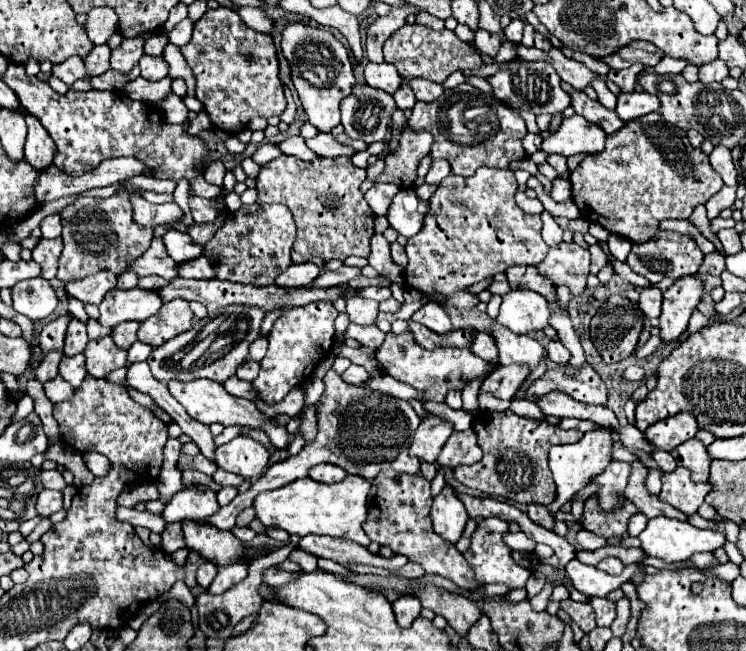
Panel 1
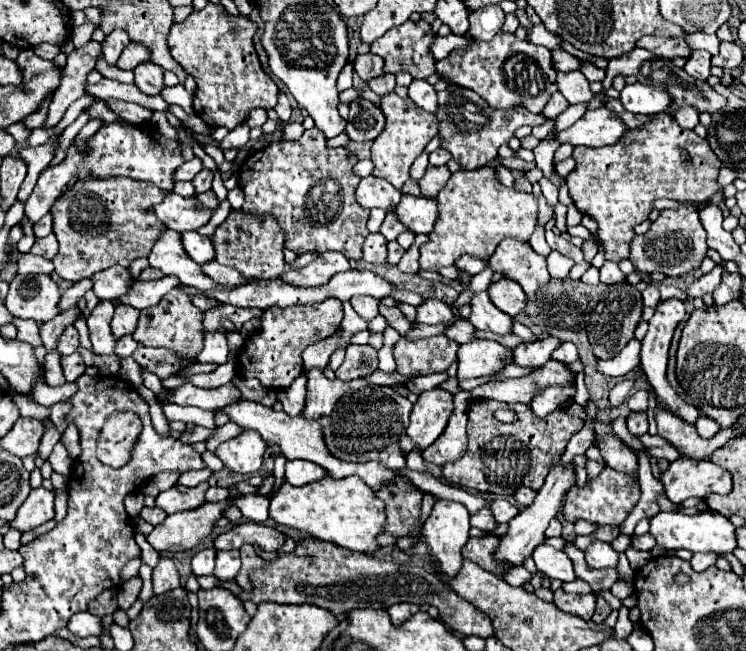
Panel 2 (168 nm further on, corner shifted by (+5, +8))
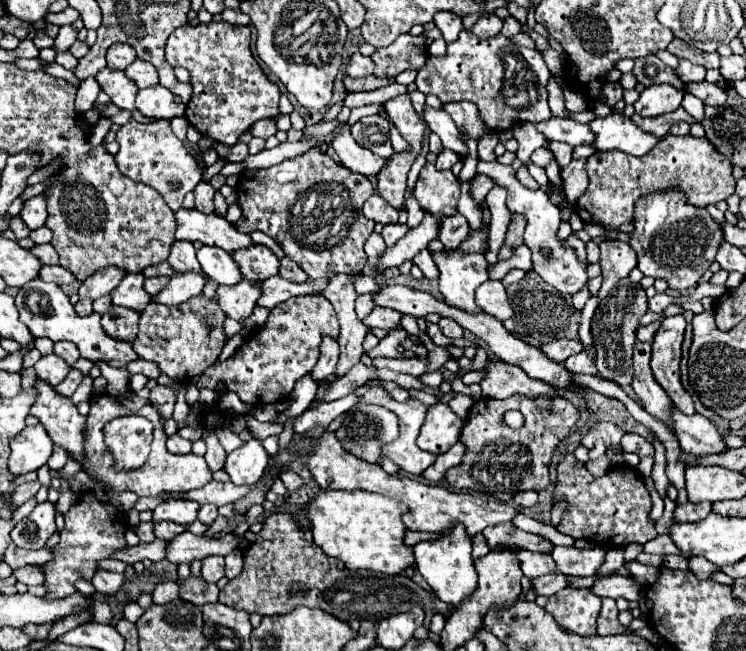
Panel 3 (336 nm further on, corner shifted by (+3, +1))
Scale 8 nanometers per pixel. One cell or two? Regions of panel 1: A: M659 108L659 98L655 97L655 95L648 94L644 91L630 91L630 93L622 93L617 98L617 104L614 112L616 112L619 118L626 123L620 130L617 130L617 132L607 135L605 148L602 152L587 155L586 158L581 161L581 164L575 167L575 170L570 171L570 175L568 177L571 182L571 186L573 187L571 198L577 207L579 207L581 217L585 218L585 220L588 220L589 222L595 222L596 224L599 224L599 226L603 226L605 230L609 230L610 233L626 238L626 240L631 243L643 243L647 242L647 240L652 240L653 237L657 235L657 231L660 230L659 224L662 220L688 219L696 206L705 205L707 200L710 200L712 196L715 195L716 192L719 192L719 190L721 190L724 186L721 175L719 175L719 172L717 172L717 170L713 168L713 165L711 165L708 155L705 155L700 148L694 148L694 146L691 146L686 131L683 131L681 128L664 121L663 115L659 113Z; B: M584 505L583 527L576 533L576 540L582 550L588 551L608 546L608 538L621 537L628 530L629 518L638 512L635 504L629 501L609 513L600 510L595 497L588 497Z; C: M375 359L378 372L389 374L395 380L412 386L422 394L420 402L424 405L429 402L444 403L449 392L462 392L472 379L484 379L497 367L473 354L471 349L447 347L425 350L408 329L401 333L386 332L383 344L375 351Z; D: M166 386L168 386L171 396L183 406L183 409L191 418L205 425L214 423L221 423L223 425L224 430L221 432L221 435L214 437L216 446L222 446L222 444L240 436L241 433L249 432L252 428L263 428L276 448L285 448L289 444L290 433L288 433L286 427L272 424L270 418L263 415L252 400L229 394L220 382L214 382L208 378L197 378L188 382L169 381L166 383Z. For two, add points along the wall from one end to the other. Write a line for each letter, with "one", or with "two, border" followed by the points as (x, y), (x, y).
A: two, border (658, 111), (645, 113), (626, 122)
B: two, border (583, 527), (595, 533), (607, 538)
C: one
D: two, border (224, 427), (231, 424), (243, 424), (251, 428)

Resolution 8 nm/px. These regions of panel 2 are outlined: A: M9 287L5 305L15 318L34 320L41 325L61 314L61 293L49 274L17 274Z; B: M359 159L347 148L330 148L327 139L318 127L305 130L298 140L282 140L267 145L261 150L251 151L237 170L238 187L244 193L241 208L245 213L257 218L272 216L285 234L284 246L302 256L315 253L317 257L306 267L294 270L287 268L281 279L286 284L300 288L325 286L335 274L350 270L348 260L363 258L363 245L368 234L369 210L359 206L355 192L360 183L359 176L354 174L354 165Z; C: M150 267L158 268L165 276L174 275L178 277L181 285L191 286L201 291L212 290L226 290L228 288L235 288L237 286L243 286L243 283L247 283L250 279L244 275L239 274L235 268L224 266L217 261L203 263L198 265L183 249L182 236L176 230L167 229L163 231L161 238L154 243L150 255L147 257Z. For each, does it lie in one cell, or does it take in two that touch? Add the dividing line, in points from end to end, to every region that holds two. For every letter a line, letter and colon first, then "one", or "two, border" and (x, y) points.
A: one
B: two, border (317, 255), (323, 251), (333, 250), (342, 253), (348, 259)
C: two, border (201, 265), (201, 269), (209, 277), (227, 288)

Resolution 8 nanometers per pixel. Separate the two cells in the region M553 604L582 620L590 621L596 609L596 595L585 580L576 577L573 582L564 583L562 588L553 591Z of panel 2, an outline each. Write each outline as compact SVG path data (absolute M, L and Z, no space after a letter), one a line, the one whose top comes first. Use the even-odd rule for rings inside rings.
M576 577L573 582L564 583L562 590L571 594L584 595L591 593L591 586L585 580Z
M562 588L553 591L553 604L570 614L575 614L582 620L590 621L596 609L596 595L588 593L584 595L571 594Z

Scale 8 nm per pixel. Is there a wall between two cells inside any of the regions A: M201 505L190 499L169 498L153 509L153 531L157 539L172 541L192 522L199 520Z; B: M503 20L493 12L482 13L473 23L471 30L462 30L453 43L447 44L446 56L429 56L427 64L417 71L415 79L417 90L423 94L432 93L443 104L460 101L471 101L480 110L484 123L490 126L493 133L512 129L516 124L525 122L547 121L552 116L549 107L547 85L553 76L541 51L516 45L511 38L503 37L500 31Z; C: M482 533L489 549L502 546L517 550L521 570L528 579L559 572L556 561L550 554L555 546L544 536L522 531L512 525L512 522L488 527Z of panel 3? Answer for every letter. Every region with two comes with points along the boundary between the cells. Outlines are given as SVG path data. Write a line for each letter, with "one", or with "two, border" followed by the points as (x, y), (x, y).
A: two, border (153, 522), (170, 520), (187, 528)
B: two, border (470, 32), (485, 39), (499, 34)
C: two, border (518, 551), (526, 549), (547, 551), (549, 553)

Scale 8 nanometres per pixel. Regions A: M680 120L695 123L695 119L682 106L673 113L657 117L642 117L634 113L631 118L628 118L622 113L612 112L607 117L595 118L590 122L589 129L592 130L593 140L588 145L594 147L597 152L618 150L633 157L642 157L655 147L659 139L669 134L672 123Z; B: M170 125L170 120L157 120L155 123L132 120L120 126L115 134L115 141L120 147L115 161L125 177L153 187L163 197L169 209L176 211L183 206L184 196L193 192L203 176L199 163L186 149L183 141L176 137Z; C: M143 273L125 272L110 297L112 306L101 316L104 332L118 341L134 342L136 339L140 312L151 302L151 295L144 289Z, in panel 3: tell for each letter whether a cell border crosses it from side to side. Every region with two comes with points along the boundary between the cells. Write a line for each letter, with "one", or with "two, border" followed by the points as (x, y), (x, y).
A: two, border (631, 118), (639, 128), (649, 132), (658, 139)
B: one
C: two, border (112, 305), (126, 306), (139, 312)

